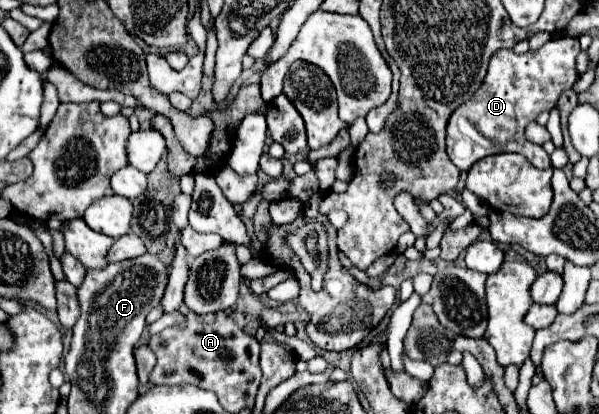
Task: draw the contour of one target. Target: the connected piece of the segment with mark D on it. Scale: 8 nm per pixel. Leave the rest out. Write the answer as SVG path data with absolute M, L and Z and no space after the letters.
M554 38L540 49L516 54L511 50L499 50L488 64L486 78L482 86L472 94L472 98L454 110L448 122L448 158L460 170L470 170L470 166L490 154L518 152L524 154L536 168L548 168L550 156L542 146L528 142L524 130L542 110L552 110L560 92L572 88L578 74L574 70L576 56L580 52L578 38Z

